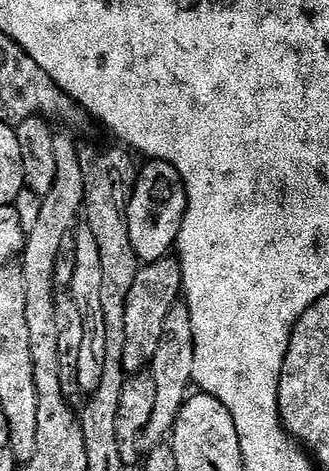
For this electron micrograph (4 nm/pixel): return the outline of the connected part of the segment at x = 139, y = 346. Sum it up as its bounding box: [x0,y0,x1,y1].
[122,255,182,375]

